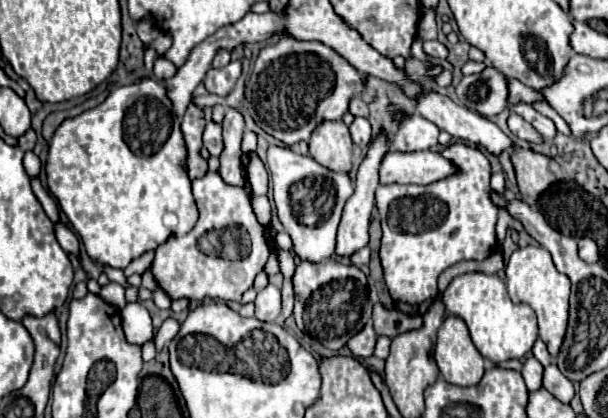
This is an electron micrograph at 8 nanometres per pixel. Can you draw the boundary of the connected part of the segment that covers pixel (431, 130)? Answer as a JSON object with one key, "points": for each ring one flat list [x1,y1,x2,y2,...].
{"points":[[420,115,404,117,398,133,392,139,396,151,428,151,438,147,438,127]]}

